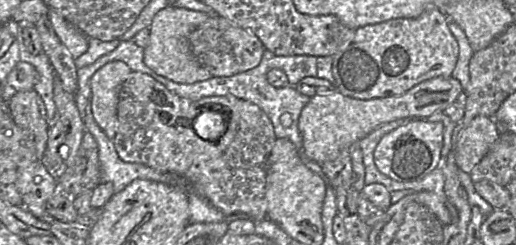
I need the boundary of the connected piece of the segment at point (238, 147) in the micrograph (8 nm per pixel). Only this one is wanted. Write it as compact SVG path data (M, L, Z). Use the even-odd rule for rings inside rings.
M131 72L126 80L123 82L117 105L117 119L118 129L115 137L113 138L113 144L119 155L119 157L130 163L141 163L148 167L151 167L159 172L173 172L185 177L193 189L204 199L210 202L214 207L219 209L225 216L233 215L235 213L242 213L247 215L254 222L259 222L267 219L267 200L266 200L266 177L267 177L267 161L273 145L277 140L274 132L274 127L267 116L267 114L256 104L249 101L236 98L233 95L226 96L211 96L205 97L197 101L192 101L187 98L182 98L177 94L168 90L163 84L155 80L150 75L141 72ZM206 112L219 112L225 115L225 125L214 125L211 128L205 126L205 114Z

